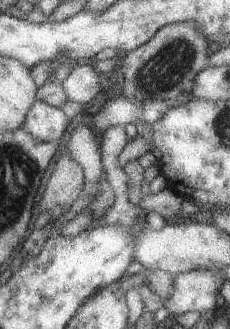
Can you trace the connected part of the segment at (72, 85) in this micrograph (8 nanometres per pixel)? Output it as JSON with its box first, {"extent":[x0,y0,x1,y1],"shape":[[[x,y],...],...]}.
{"extent":[64,65,105,105],"shape":[[[76,65],[64,84],[71,101],[80,102],[83,105],[95,100],[101,92],[105,92],[101,76],[93,65]]]}

